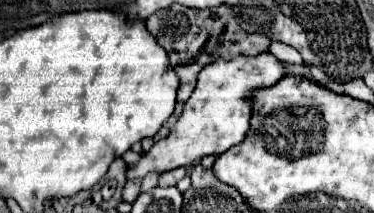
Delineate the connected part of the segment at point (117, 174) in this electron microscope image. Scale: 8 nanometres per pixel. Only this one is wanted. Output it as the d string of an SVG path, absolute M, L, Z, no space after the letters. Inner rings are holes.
M115 158L115 162L109 166L109 172L107 176L113 176L115 180L119 180L117 184L125 184L125 172L127 172L127 164L121 160L121 158Z

